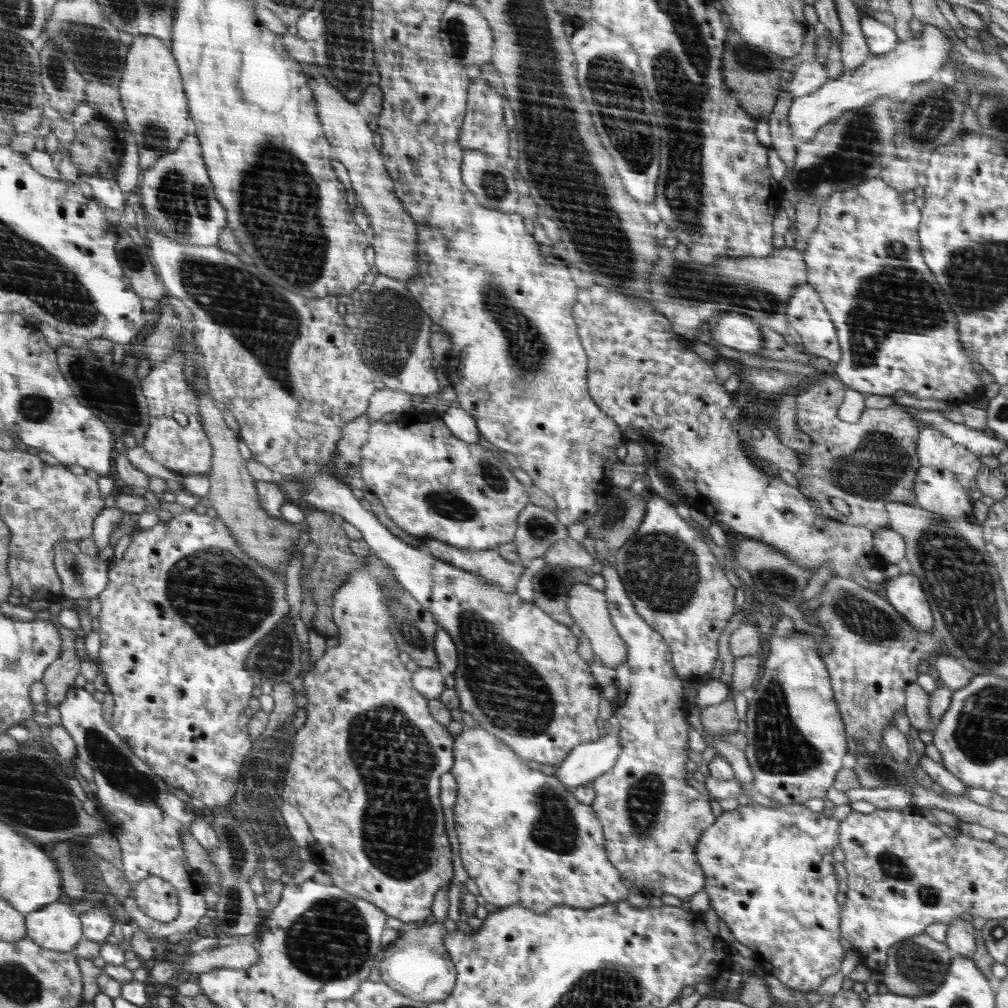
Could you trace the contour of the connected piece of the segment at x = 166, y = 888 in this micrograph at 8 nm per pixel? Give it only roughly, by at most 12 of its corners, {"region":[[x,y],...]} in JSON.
{"region":[[159,876],[131,891],[147,917],[162,922],[179,915],[179,895]]}

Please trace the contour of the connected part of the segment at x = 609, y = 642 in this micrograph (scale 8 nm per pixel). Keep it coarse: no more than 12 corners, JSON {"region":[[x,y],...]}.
{"region":[[570,585],[567,611],[600,662],[628,659],[604,591]]}

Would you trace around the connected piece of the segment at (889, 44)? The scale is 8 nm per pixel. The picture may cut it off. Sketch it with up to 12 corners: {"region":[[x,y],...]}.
{"region":[[862,15],[861,29],[872,54],[900,42],[892,26]]}

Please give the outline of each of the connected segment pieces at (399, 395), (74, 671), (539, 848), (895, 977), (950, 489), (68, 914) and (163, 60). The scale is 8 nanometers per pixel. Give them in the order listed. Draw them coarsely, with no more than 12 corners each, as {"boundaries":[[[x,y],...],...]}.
{"boundaries":[[[381,386],[365,412],[372,423],[387,412],[411,412],[413,394]],[[60,629],[63,650],[42,684],[46,703],[58,707],[80,674],[76,632]],[[458,734],[459,855],[486,902],[628,896],[559,777]],[[925,932],[888,949],[890,992],[933,993],[949,973],[945,942]],[[921,466],[915,504],[971,518],[973,502],[952,473]],[[58,901],[31,912],[29,939],[73,952],[82,940],[79,914]],[[134,36],[118,87],[145,171],[193,129],[170,45]]]}

